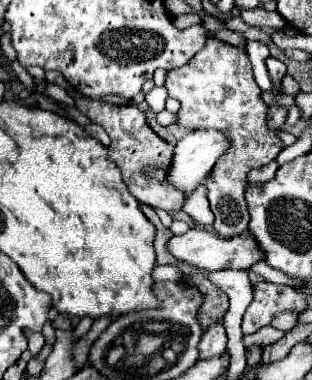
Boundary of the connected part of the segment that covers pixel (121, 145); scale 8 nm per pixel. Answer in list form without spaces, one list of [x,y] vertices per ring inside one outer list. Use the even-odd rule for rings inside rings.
[[[85,97],[77,99],[75,105],[83,115],[87,115],[93,123],[101,125],[111,135],[109,157],[115,159],[115,163],[119,165],[125,185],[137,201],[147,203],[155,209],[165,209],[165,211],[181,209],[181,205],[185,203],[185,197],[181,193],[175,193],[175,189],[171,189],[171,185],[167,185],[163,181],[163,177],[167,173],[167,165],[171,163],[173,145],[169,145],[167,141],[163,141],[149,129],[143,111],[139,111],[135,105],[117,105],[115,107],[111,103],[85,99]]]

